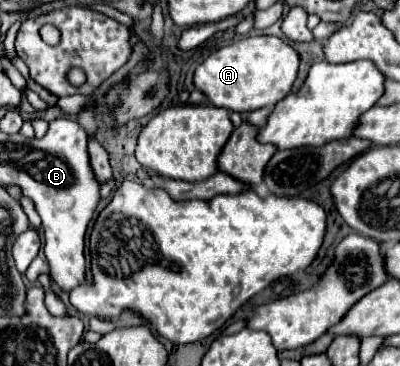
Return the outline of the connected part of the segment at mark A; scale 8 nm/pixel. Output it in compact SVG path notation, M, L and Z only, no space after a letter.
M257 35L241 39L211 53L195 71L195 87L201 89L215 107L237 113L251 113L261 107L275 105L289 91L297 77L299 53L279 37Z

